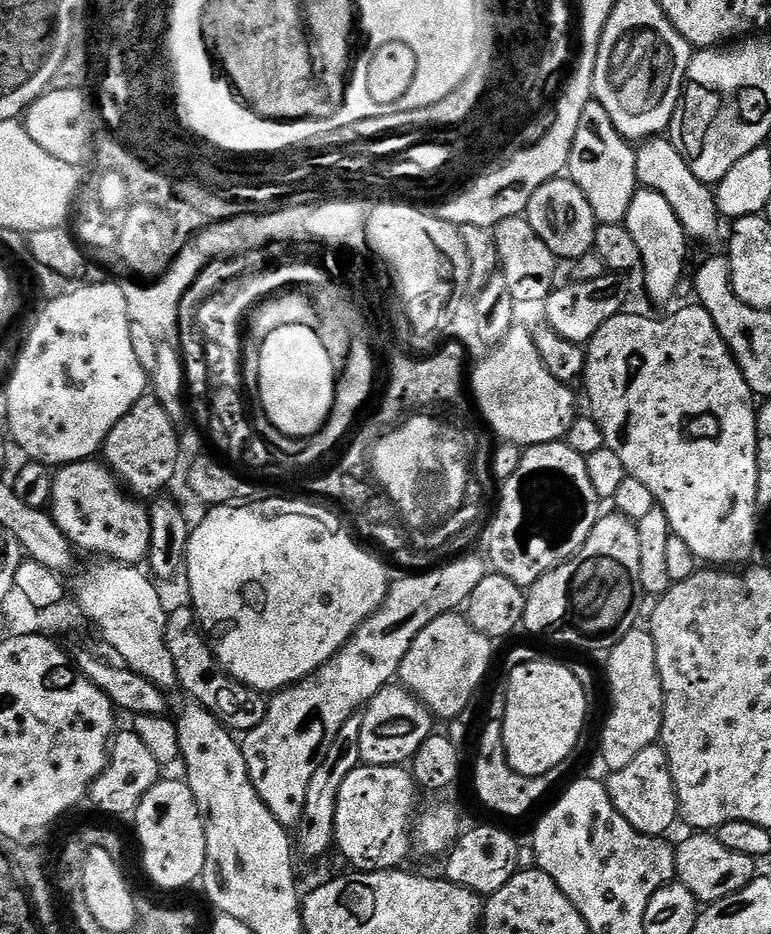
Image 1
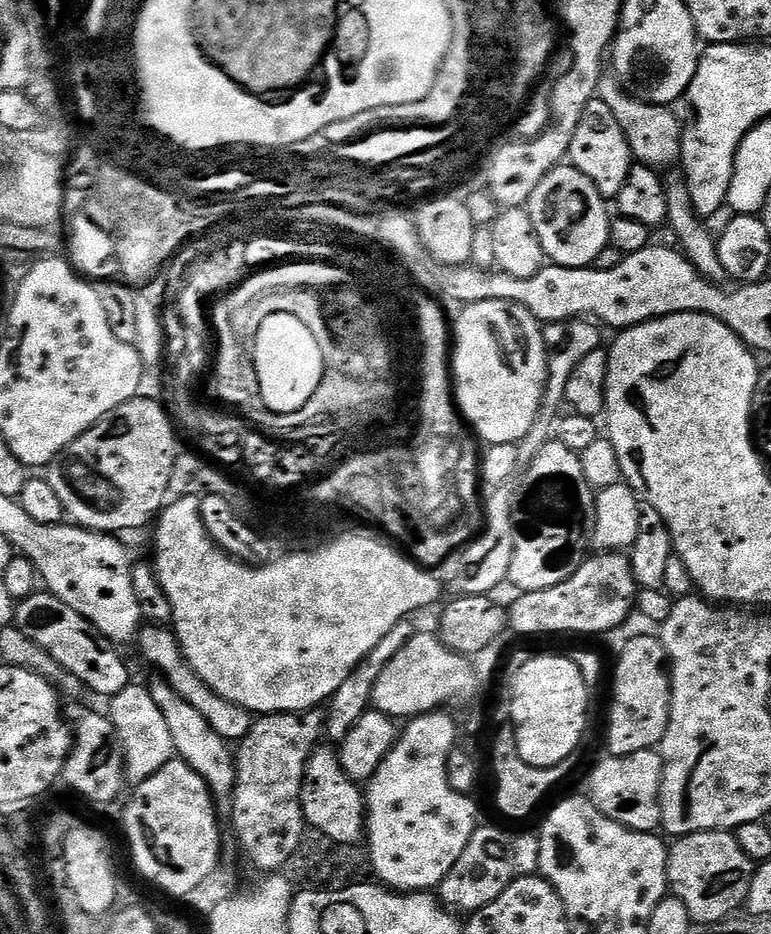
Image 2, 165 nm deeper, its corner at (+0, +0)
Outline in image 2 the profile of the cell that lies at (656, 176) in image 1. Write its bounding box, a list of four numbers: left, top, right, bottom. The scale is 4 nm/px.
[598,75,682,170]

